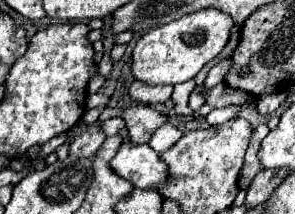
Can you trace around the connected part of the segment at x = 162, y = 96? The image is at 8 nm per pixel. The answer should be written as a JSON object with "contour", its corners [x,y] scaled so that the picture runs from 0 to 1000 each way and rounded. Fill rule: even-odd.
{"contour":[[[451,379],[437,407],[437,444],[451,472],[492,491],[539,491],[559,481],[586,435],[586,397],[505,397],[485,379]]]}

